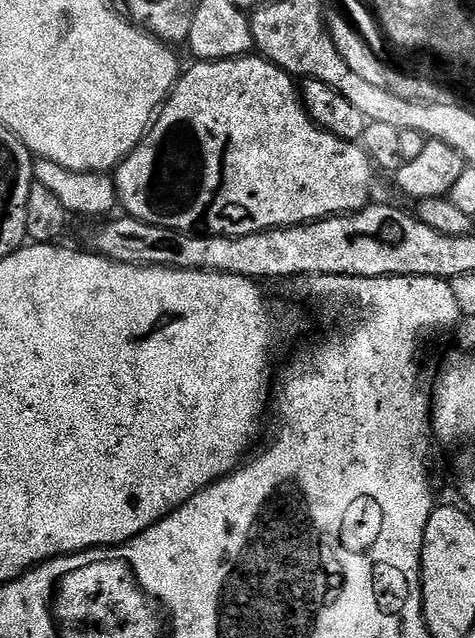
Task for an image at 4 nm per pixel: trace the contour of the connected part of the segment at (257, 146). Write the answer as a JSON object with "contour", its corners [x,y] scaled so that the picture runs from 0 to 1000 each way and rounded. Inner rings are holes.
{"contour":[[[545,88],[495,89],[482,96],[413,96],[385,110],[383,119],[364,136],[362,146],[331,176],[320,201],[291,224],[291,230],[240,266],[244,306],[259,332],[333,356],[381,362],[419,362],[442,371],[507,371],[535,368],[571,359],[594,359],[613,353],[642,353],[676,346],[682,340],[716,340],[724,334],[762,331],[785,313],[783,271],[787,260],[756,226],[722,221],[691,204],[663,196],[640,172],[634,141],[615,116],[587,108],[571,96]]]}

